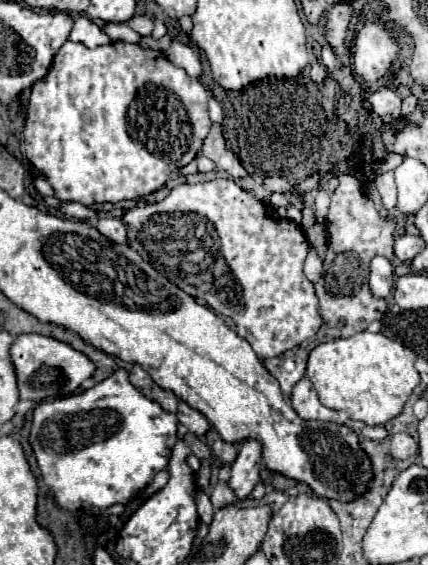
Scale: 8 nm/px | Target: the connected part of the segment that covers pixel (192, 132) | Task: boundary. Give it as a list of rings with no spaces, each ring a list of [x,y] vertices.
[[[68,40],[56,52],[48,76],[42,82],[34,84],[34,88],[32,88],[30,106],[28,106],[28,120],[26,120],[26,126],[22,132],[24,134],[22,154],[48,178],[48,182],[52,184],[52,188],[56,192],[56,198],[80,202],[84,206],[104,204],[104,202],[116,204],[120,200],[136,200],[144,194],[150,194],[150,192],[156,192],[158,188],[162,188],[174,170],[186,166],[196,156],[204,138],[208,136],[210,126],[212,126],[212,122],[208,118],[208,92],[206,92],[206,88],[200,84],[198,78],[192,78],[186,74],[186,70],[174,66],[162,52],[142,48],[140,44],[128,44],[128,42],[110,42],[104,46],[96,46],[96,48],[86,48],[80,42]]]

